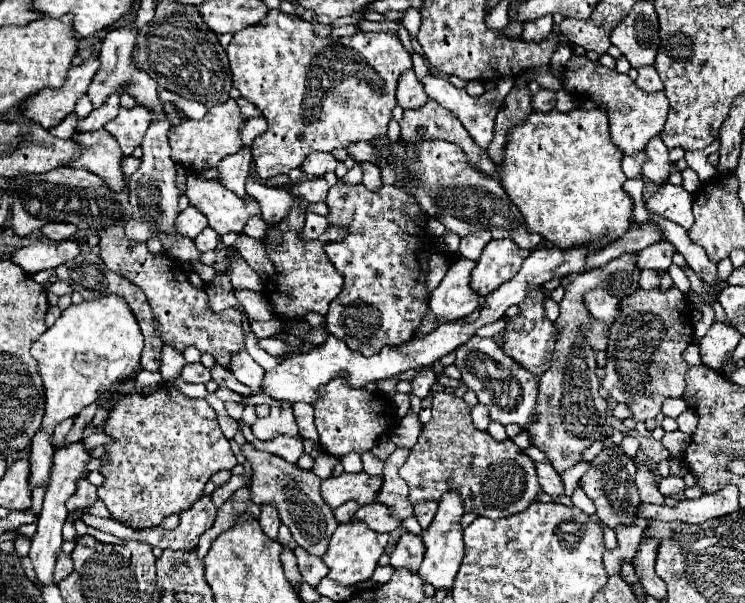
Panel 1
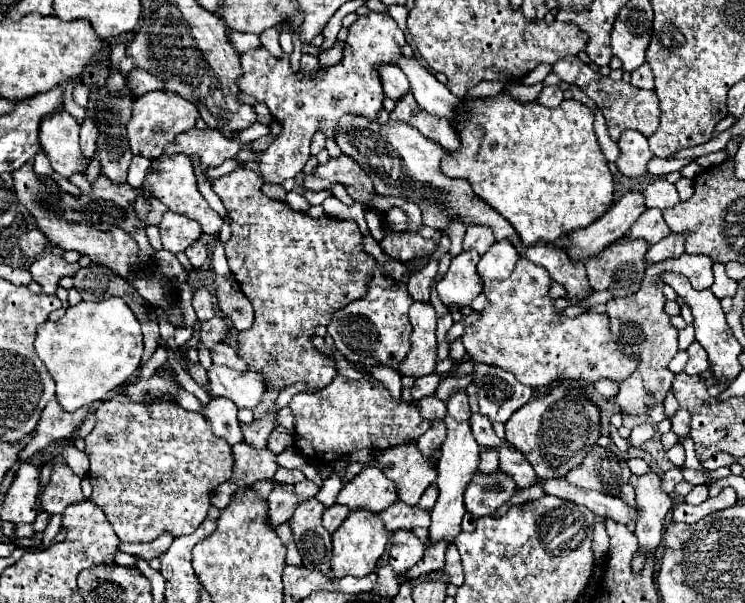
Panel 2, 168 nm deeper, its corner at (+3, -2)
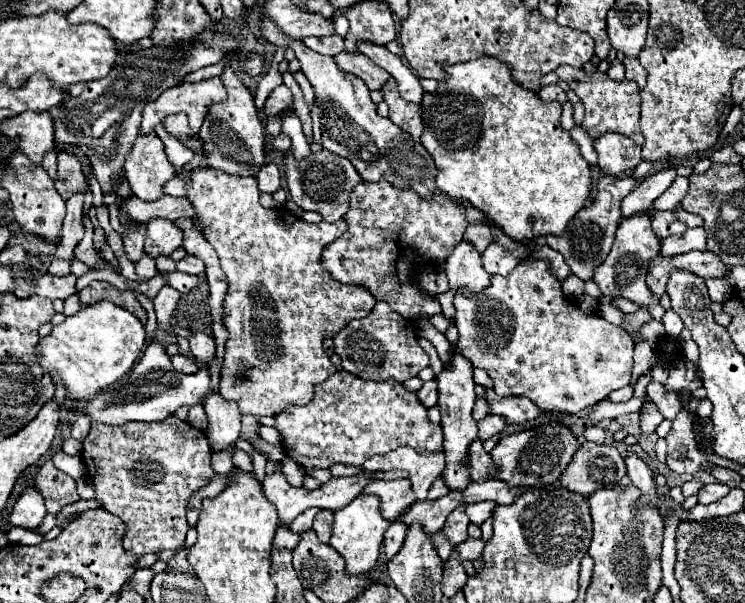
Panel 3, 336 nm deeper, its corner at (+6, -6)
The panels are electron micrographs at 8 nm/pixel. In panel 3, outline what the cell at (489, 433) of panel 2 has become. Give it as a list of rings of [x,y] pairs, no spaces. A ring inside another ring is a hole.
[[[488,415],[486,419],[478,421],[478,439],[480,439],[480,441],[490,439],[492,435],[502,433],[502,431],[506,429],[506,425],[508,425],[508,423],[504,421],[504,417],[500,417],[500,415]]]

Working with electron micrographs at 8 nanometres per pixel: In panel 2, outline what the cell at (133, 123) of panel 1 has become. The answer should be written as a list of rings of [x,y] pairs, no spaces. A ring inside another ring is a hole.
[[[151,91],[133,101],[133,113],[127,123],[127,139],[133,155],[143,155],[147,159],[157,159],[163,153],[163,147],[173,141],[177,133],[189,131],[199,117],[195,105],[185,101],[179,95],[165,95],[163,91]]]

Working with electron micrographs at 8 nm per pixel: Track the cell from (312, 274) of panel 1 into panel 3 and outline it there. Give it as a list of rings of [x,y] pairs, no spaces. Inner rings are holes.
[[[196,167],[192,177],[184,181],[180,175],[164,185],[164,195],[188,197],[200,221],[202,235],[220,257],[220,265],[228,279],[228,295],[224,297],[224,327],[228,331],[226,355],[220,369],[218,393],[226,401],[234,401],[242,415],[278,415],[288,405],[306,405],[316,383],[336,373],[334,363],[322,349],[322,341],[334,337],[352,319],[362,319],[372,311],[376,299],[364,287],[346,287],[328,279],[320,265],[322,249],[346,231],[344,221],[308,223],[284,207],[264,209],[258,203],[258,185],[254,177],[238,177],[212,167]]]

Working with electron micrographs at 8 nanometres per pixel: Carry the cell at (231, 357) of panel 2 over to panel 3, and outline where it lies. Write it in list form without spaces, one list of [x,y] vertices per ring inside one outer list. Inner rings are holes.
[[[194,333],[192,337],[188,337],[190,341],[190,351],[196,359],[208,363],[210,359],[214,359],[214,339],[206,333]]]

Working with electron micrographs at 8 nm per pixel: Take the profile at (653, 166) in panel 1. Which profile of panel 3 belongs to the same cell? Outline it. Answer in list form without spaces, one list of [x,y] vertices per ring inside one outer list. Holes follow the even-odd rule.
[[[604,133],[594,139],[594,151],[598,153],[598,167],[612,177],[632,171],[642,161],[640,147],[618,133]]]

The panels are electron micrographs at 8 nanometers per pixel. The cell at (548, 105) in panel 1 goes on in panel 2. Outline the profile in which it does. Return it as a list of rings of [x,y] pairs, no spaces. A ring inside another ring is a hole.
[[[551,85],[551,87],[543,87],[543,91],[539,93],[539,99],[537,99],[541,105],[545,107],[557,107],[561,101],[563,101],[563,93],[559,91],[557,85]]]

